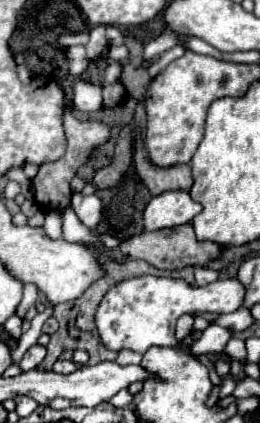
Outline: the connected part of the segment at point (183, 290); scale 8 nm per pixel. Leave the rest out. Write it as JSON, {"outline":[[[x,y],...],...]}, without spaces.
{"outline":[[[150,274],[134,276],[120,280],[106,292],[106,296],[96,308],[94,324],[106,348],[114,352],[134,350],[138,354],[144,354],[152,346],[174,348],[178,344],[174,340],[174,326],[182,314],[234,312],[240,308],[242,298],[244,298],[244,288],[236,278],[216,280],[206,286],[194,286],[182,278],[166,278],[166,276],[150,276]]]}

